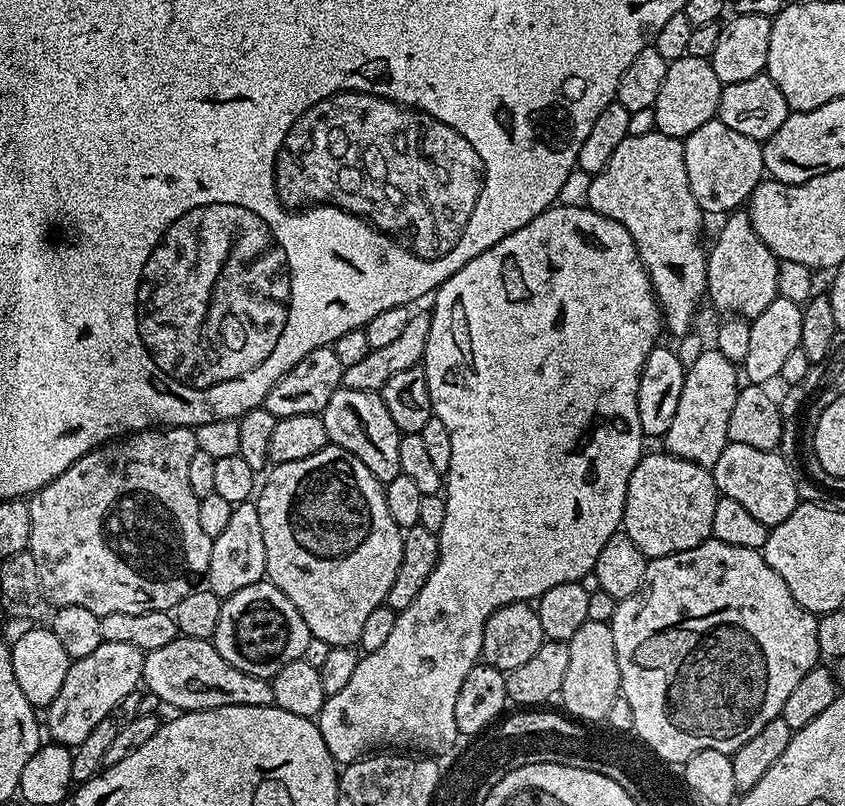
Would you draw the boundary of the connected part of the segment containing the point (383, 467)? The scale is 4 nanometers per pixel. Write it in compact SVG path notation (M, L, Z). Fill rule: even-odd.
M340 387L326 402L322 419L326 426L326 434L331 443L342 450L354 454L374 478L386 485L400 474L398 462L398 442L402 433L394 426L394 418L390 418L390 410L386 410L386 402L380 392L366 390L350 390Z

